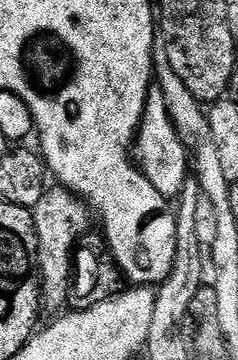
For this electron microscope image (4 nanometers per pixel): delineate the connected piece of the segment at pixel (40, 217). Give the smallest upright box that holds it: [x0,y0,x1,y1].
[33,185,93,313]

